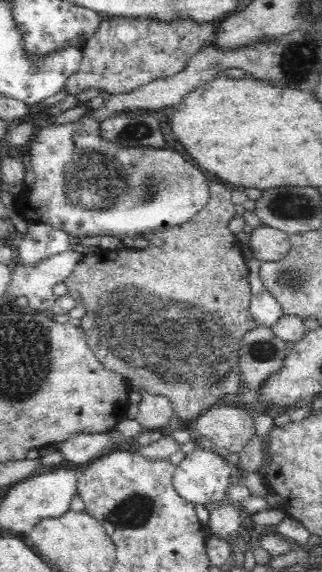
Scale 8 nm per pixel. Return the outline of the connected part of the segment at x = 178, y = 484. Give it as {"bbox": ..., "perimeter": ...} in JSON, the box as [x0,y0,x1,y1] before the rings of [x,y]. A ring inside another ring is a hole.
{"bbox":[173,446,235,503],"perimeter":[[[197,446],[195,450],[186,453],[184,459],[177,465],[173,475],[173,486],[178,495],[190,503],[218,503],[224,499],[228,487],[233,482],[234,473],[235,470],[227,464],[225,453]]]}

